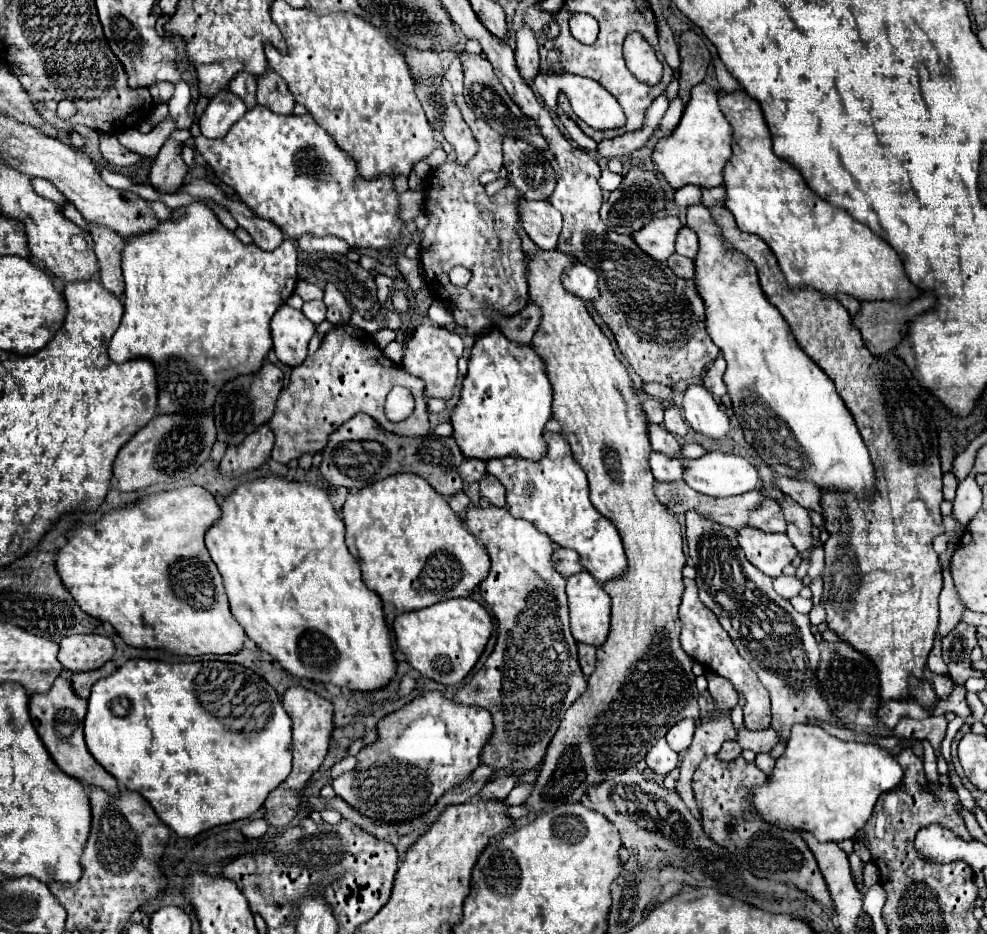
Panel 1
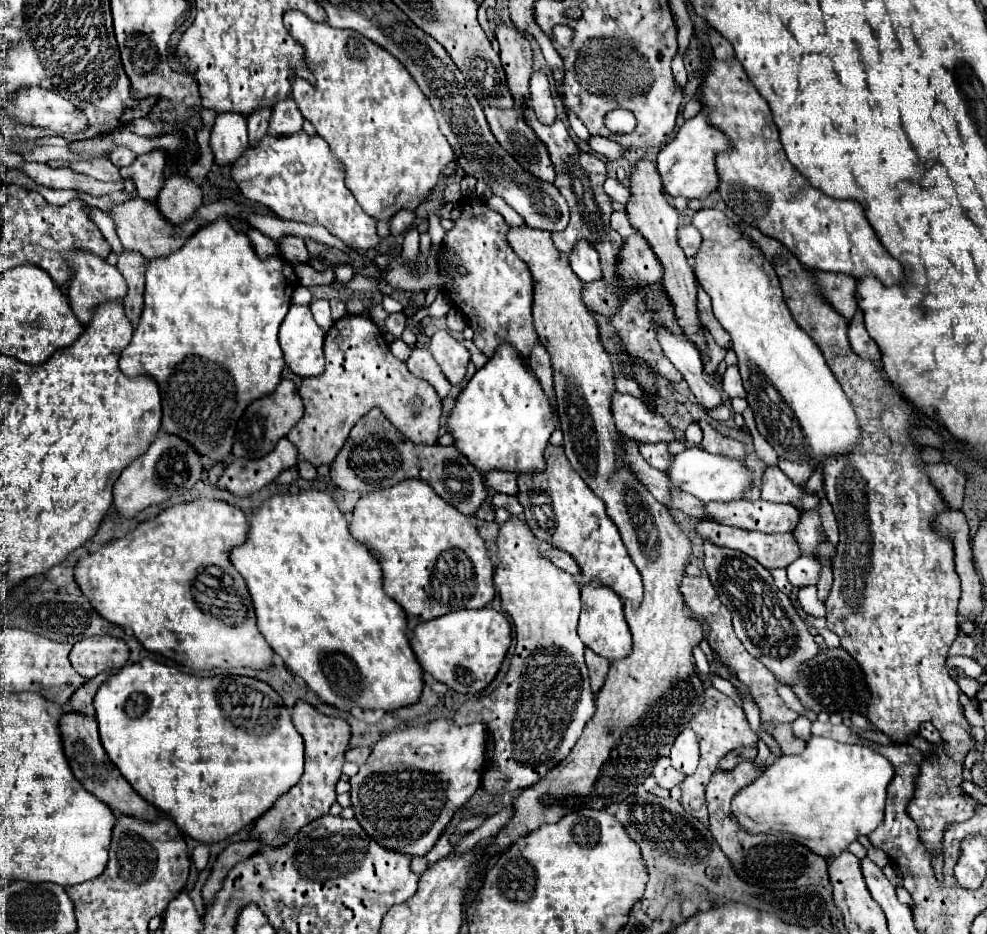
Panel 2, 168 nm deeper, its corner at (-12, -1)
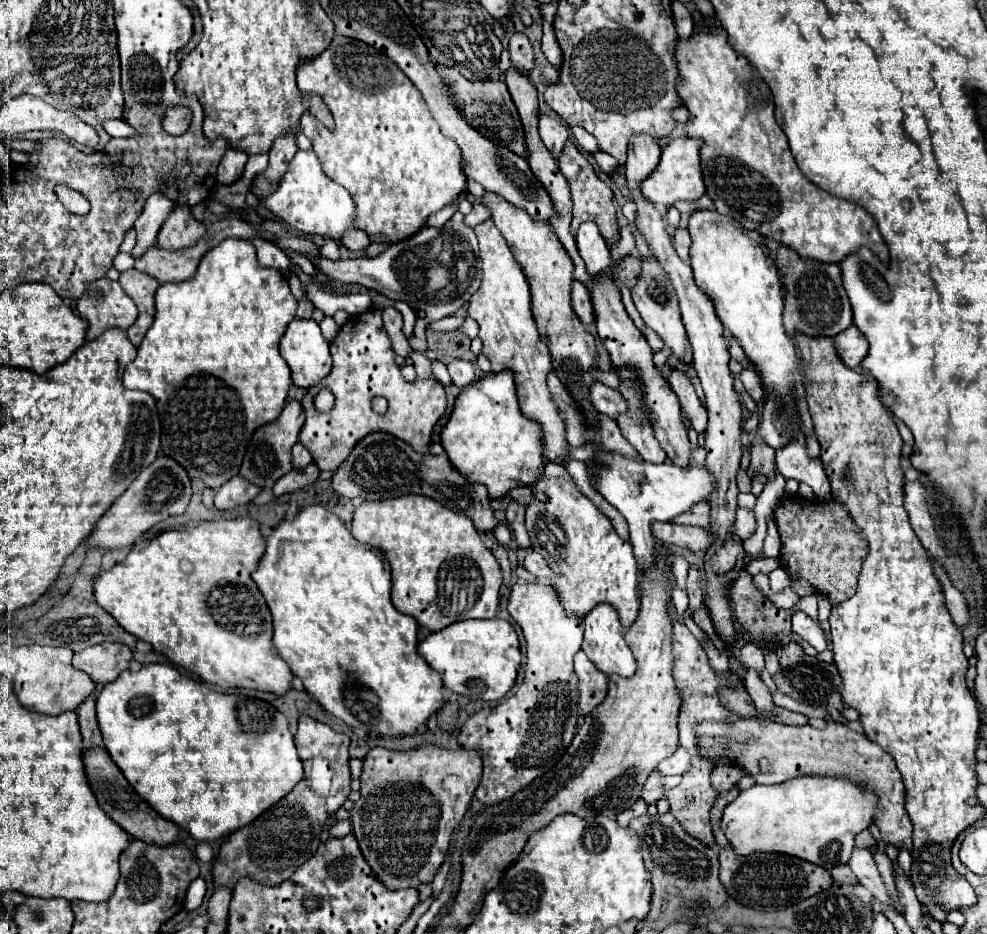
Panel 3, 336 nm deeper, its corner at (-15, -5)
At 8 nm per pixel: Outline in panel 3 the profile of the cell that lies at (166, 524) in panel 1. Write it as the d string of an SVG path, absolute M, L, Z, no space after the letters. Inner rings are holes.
M239 517L239 519L221 519L221 521L205 521L205 523L199 523L197 527L193 525L187 525L183 529L171 529L171 531L163 531L159 533L153 541L149 541L147 547L143 547L141 551L131 551L127 555L127 559L123 563L117 563L111 571L99 575L95 579L95 599L97 603L115 617L115 621L131 635L147 641L153 645L155 651L163 653L169 661L173 661L175 665L181 665L185 667L187 671L199 675L203 681L211 683L211 685L217 685L217 687L223 687L223 689L229 689L229 687L239 687L239 689L259 689L259 691L269 691L277 697L285 695L289 689L291 689L291 683L293 683L293 673L289 669L289 665L279 657L277 649L273 647L273 617L271 617L271 611L265 603L265 597L261 595L259 587L255 585L255 581L251 579L251 573L257 569L261 557L265 553L265 537L261 535L259 531L259 521L251 519L251 517Z

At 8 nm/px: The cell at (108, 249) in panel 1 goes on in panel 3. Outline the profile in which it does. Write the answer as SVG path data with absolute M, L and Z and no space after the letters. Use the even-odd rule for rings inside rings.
M129 269L129 271L121 273L119 285L135 301L135 305L139 309L139 317L137 317L135 325L127 331L127 339L135 347L139 347L155 317L155 291L157 291L159 283L153 277L147 277L147 273Z

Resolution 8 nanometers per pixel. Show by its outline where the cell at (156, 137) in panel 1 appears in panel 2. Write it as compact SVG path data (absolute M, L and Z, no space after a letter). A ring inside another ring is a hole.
M154 149L150 153L138 155L130 167L122 169L122 177L132 177L138 189L138 197L152 197L156 201L156 193L164 183L162 169L166 165L166 151Z

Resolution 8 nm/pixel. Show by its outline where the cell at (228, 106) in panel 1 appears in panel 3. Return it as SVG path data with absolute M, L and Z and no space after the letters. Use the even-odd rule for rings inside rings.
M229 147L217 167L217 183L231 185L231 183L239 181L239 177L243 175L245 163L247 163L247 155L243 155L243 151L235 151Z

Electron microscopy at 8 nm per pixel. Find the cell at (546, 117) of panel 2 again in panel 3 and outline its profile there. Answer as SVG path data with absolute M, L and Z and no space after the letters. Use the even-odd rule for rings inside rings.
M541 115L539 133L541 133L541 139L543 139L545 147L551 151L551 155L559 157L563 147L565 147L565 143L567 143L567 139L569 139L569 131L565 129L565 125L555 121L549 115Z

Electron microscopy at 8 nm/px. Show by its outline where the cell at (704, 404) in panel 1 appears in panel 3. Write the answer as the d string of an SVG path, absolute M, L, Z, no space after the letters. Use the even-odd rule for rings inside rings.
M645 257L643 259L641 275L639 275L635 287L631 289L631 295L633 295L633 303L635 303L637 311L641 313L645 325L649 325L653 331L657 331L657 335L663 339L663 343L673 349L673 355L677 359L681 359L683 357L683 349L685 349L685 327L681 323L679 299L677 299L677 293L675 293L675 289L671 285L667 273L655 261L655 257Z

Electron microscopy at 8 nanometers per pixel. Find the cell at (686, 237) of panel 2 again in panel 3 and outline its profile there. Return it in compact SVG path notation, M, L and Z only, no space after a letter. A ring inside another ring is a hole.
M675 229L675 233L673 233L673 245L675 245L677 255L679 255L683 261L689 261L691 237L689 237L689 231L687 231L687 229Z

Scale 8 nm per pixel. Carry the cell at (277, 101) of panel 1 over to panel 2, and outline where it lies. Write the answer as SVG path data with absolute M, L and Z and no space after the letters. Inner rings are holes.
M288 97L284 101L278 101L272 107L272 121L270 121L268 131L276 133L276 135L296 133L302 129L302 121L304 121L304 117L302 117L298 105L294 103L292 97Z

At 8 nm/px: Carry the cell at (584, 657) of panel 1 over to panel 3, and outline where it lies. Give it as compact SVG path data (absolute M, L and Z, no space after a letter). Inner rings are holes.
M583 651L575 655L575 673L579 677L579 717L587 715L587 711L595 709L607 695L609 677L601 673Z

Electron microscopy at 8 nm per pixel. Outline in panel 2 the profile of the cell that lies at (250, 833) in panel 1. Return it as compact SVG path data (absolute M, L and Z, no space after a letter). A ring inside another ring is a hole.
M252 837L246 841L238 841L238 843L230 843L216 859L214 867L212 867L212 875L208 879L208 883L202 889L202 897L204 903L208 903L212 899L212 893L220 887L220 881L226 877L228 869L232 869L232 865L244 861L244 857L250 857L252 853L256 853L260 849L260 839Z

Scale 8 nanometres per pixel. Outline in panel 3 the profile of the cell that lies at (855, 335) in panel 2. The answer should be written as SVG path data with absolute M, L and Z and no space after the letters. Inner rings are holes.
M851 325L849 329L845 329L843 333L833 337L835 349L839 359L853 371L861 369L861 361L867 355L867 339L859 333L859 329L855 329L855 325Z

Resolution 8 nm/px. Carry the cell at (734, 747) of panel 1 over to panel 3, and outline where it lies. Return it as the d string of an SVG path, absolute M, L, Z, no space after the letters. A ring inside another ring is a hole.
M715 765L713 773L711 773L711 785L717 793L727 793L741 777L743 777L743 773L739 773L739 769L735 769L731 765Z

